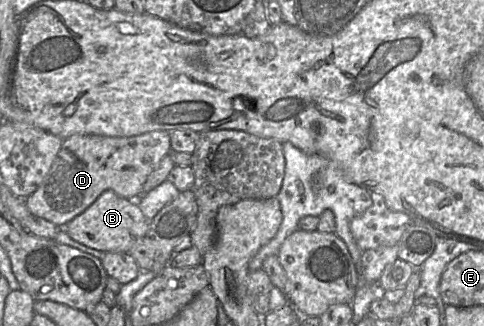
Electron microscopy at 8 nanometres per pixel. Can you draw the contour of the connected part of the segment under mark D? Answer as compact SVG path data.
M150 131L140 135L131 136L131 137L107 137L101 135L87 135L87 134L75 134L66 139L64 139L62 146L55 158L55 161L44 179L41 185L37 190L25 198L26 205L28 209L36 216L44 218L57 227L65 227L67 223L73 220L75 217L83 213L89 206L91 206L97 198L105 191L111 190L117 195L126 198L128 200L137 200L142 195L143 186L149 177L149 175L157 168L161 160L171 153L171 144L170 144L170 134L168 131Z

